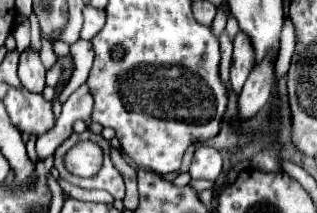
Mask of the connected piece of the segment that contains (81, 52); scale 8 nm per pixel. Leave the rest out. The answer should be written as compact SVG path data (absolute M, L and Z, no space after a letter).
M78 39L74 45L70 45L70 53L74 57L74 63L76 63L76 71L70 79L70 83L66 85L66 89L60 93L60 103L64 105L68 95L72 91L76 91L86 79L88 79L88 73L92 69L92 61L94 61L94 49L92 49L92 43L90 41L84 41L84 39Z

